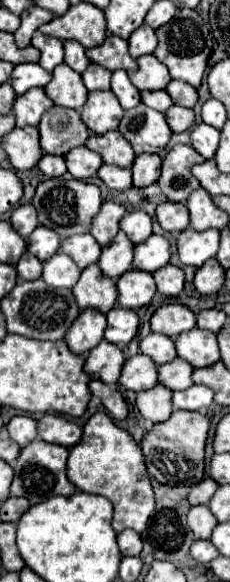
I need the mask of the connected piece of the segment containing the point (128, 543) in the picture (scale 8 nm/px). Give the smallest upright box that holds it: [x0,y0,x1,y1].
[118,529,142,555]

